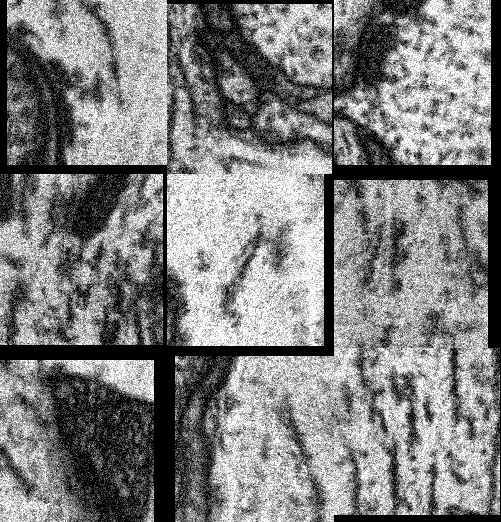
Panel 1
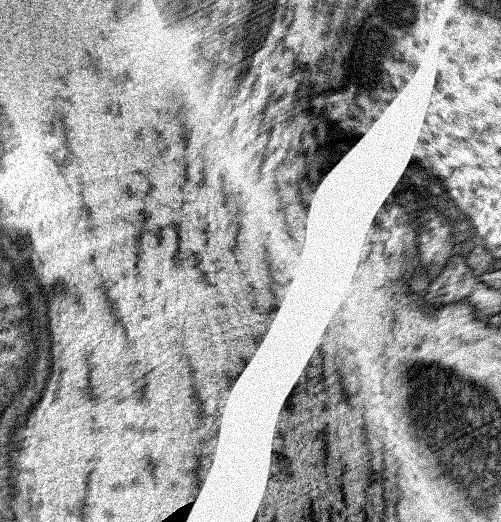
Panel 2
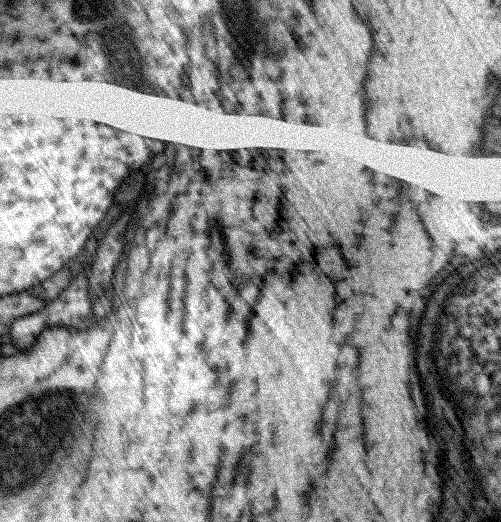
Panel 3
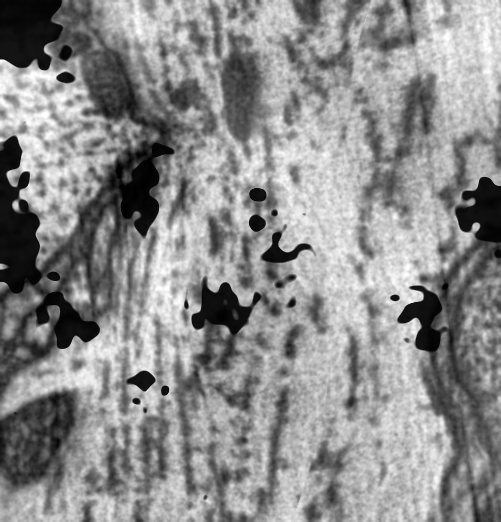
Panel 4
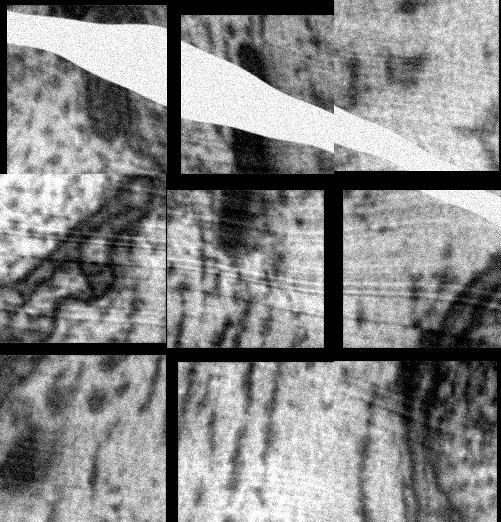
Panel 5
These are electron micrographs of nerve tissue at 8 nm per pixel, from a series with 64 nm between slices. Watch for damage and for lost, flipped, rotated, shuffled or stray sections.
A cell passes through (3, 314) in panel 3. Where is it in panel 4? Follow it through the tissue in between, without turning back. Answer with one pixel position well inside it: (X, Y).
(27, 299)

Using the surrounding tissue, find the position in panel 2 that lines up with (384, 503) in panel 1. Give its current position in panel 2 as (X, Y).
(194, 305)

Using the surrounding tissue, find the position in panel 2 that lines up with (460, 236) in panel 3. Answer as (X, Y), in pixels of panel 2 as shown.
(15, 191)

